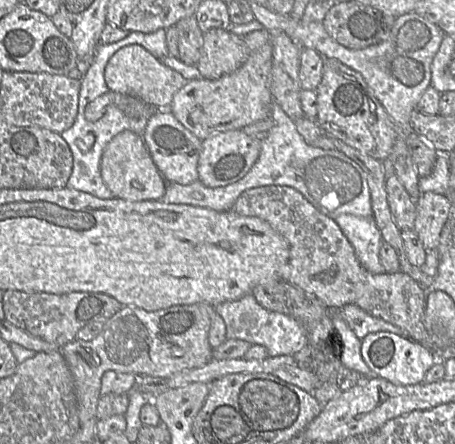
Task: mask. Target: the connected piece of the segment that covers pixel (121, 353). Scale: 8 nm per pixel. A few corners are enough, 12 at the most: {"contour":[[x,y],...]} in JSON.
{"contour":[[123,306],[58,351],[81,425],[106,371],[169,377],[207,364],[214,306]]}

